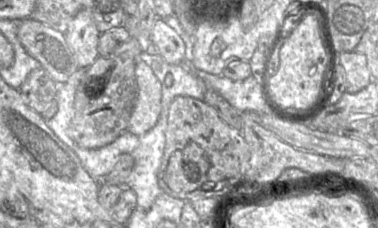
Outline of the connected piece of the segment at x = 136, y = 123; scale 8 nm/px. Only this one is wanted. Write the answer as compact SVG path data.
M141 59L135 65L137 97L127 130L143 135L152 129L161 113L162 85L152 68Z

